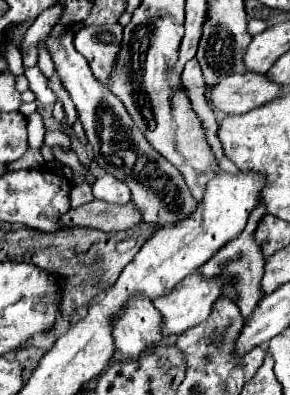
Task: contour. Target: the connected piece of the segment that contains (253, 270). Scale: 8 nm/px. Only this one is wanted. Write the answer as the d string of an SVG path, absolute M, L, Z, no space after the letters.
M264 203L254 209L254 213L250 215L250 221L246 225L246 229L234 239L230 241L230 245L226 245L226 249L220 249L206 265L202 265L202 269L198 269L204 277L212 277L212 275L226 275L226 277L232 277L232 281L236 283L236 289L240 293L238 297L238 307L242 311L242 315L246 319L250 319L250 313L254 313L256 305L262 301L264 297L264 291L260 289L260 281L262 281L262 275L264 275L264 255L260 253L260 247L254 243L254 229L260 221L260 217L266 213L264 209Z

